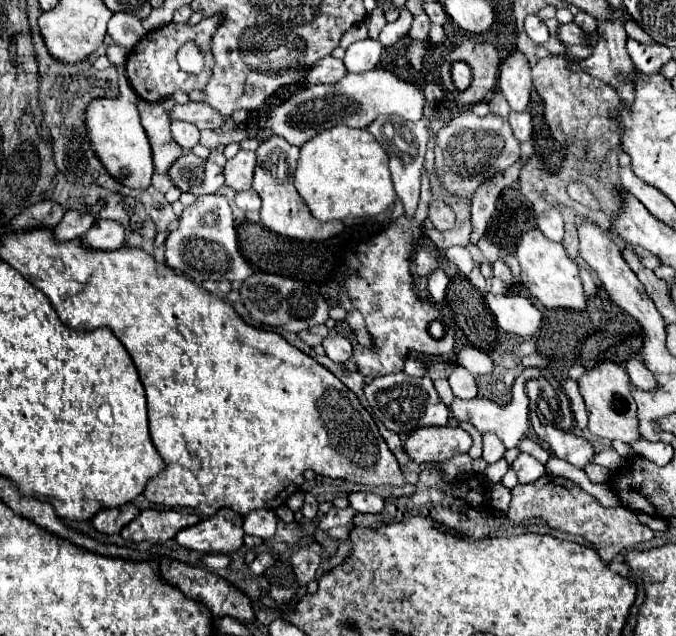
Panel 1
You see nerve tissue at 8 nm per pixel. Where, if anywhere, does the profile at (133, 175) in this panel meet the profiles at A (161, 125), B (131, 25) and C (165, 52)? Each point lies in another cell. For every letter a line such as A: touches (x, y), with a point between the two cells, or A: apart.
A: touches (146, 135)
B: touches (122, 46)
C: touches (128, 79)

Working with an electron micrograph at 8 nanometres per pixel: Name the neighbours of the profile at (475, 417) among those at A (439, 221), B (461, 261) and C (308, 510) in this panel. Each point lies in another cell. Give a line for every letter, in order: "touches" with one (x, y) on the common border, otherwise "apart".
A: apart
B: apart
C: apart

